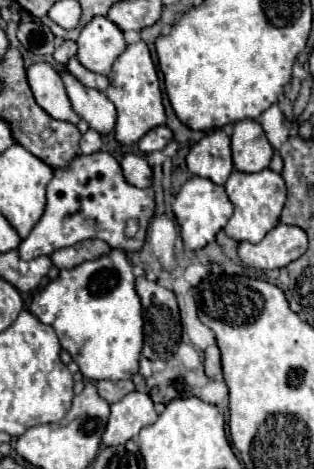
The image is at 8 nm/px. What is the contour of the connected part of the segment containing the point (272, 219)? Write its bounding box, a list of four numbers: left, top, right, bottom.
[224,169,286,243]

